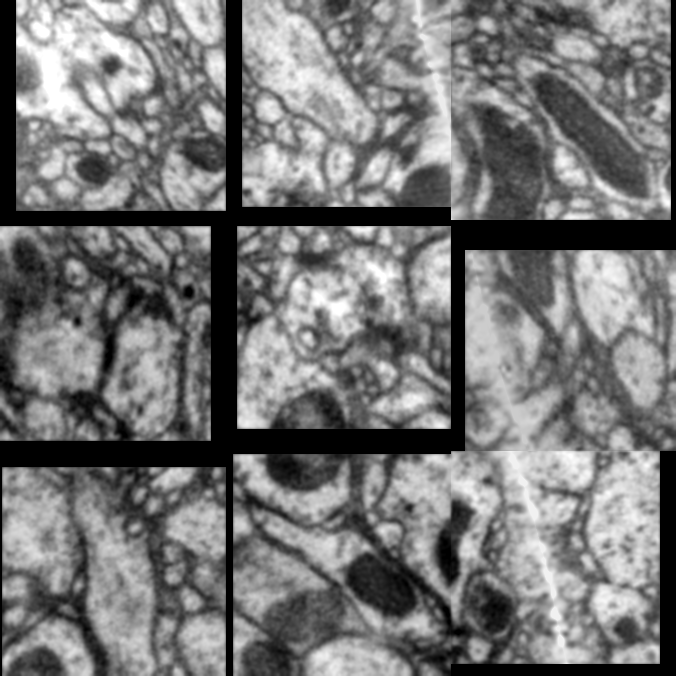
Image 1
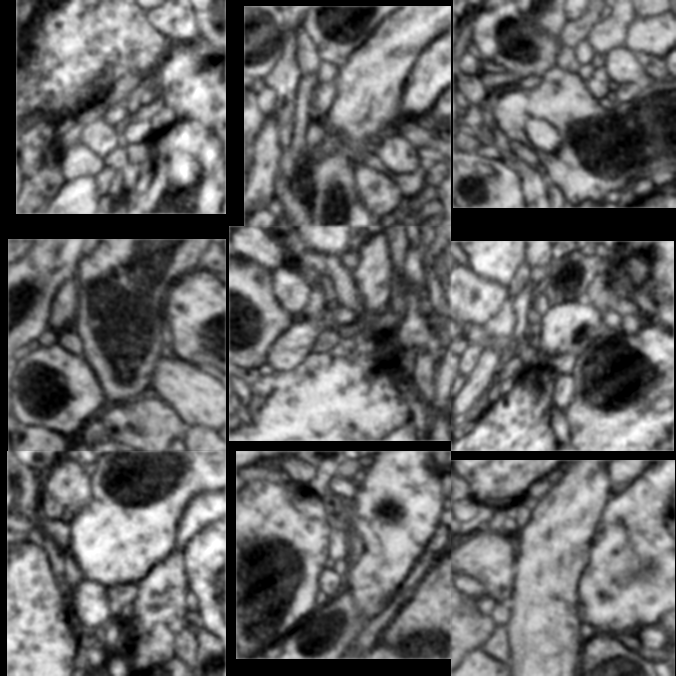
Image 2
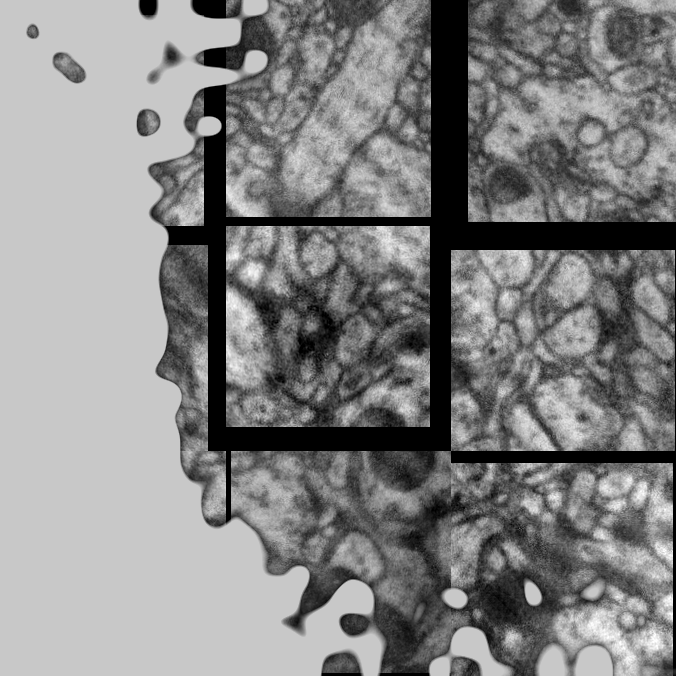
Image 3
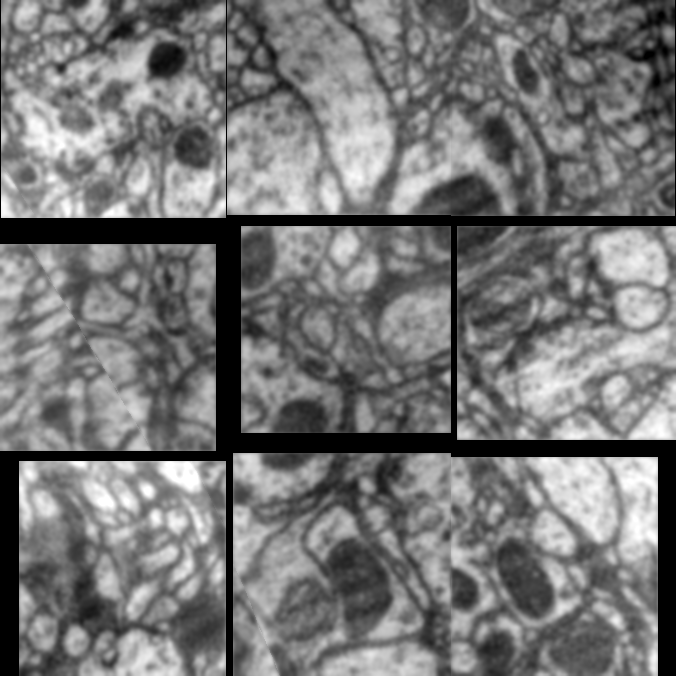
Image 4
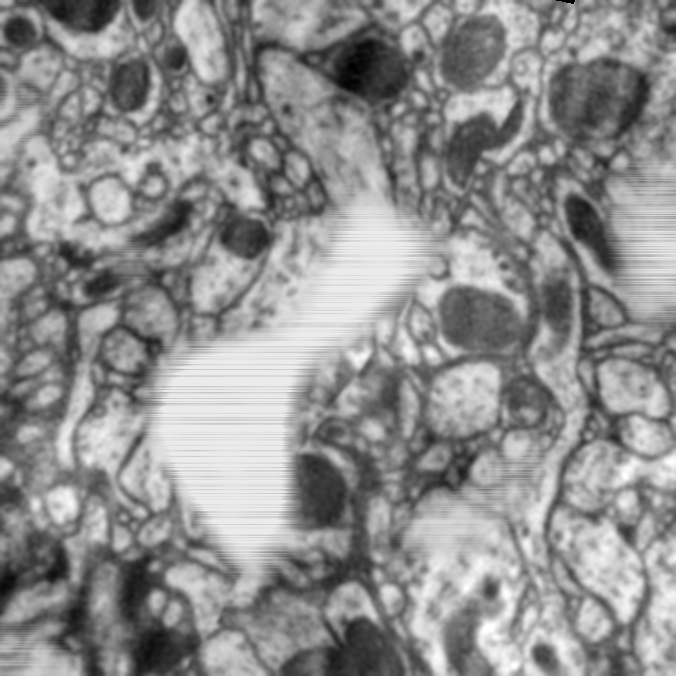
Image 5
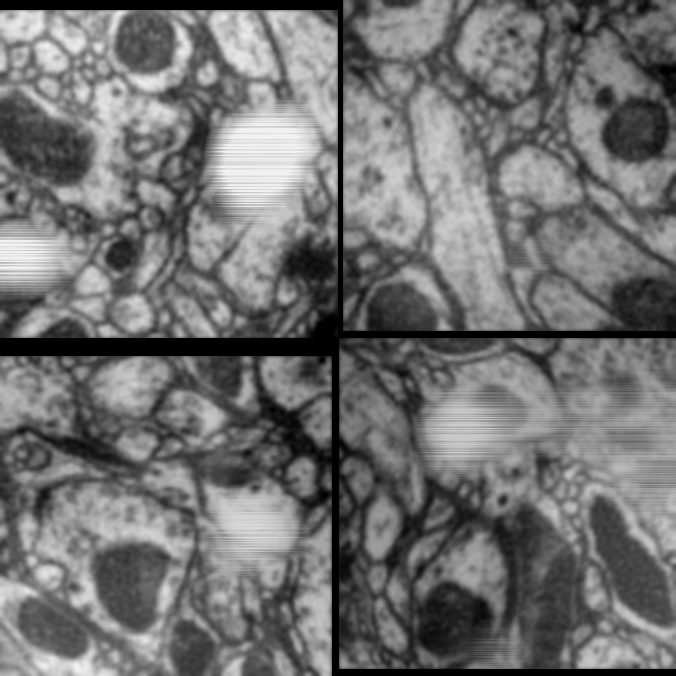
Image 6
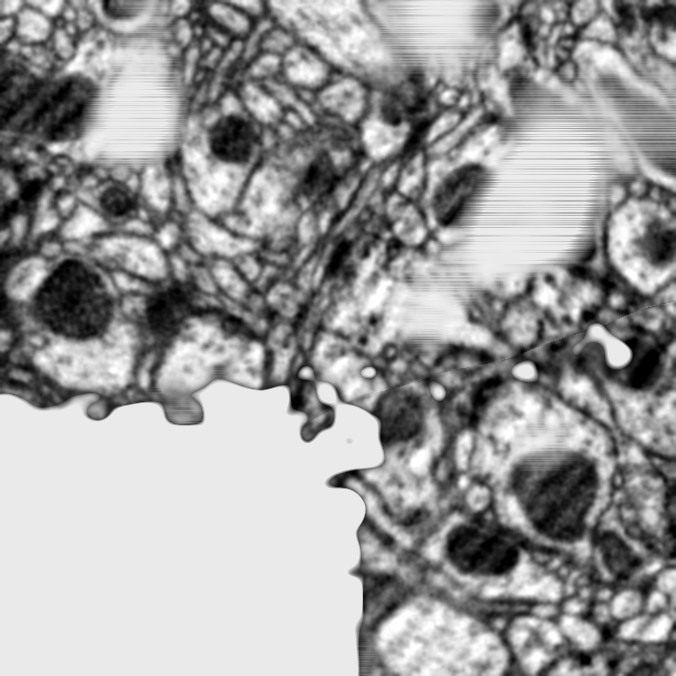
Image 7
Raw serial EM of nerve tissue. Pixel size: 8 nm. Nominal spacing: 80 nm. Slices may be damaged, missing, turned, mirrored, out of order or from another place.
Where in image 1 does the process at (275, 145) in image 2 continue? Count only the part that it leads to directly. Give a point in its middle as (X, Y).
(392, 74)

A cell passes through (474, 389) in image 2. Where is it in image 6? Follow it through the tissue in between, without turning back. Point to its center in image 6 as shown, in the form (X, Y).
(187, 308)

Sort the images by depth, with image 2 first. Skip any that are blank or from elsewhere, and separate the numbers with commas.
2, 7, 6, 1, 5, 3, 4

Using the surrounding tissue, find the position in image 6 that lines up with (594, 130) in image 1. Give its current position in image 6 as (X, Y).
(625, 547)

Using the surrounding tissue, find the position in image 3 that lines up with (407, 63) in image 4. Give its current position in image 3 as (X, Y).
(282, 108)

